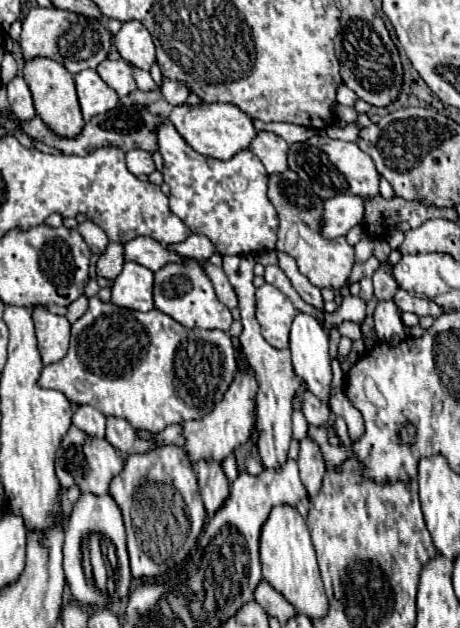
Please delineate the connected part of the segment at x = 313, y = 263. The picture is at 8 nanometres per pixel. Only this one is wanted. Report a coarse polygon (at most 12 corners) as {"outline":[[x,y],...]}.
{"outline":[[290,169],[268,175],[276,251],[320,289],[354,265],[346,237],[322,235],[322,199]]}

